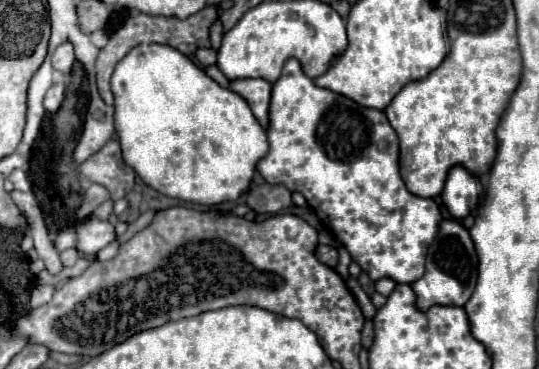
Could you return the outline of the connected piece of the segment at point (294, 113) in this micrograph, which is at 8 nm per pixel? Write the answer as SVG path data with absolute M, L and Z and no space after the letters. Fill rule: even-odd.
M288 59L282 75L272 85L268 143L268 155L256 163L258 173L268 183L300 191L308 205L316 211L322 225L340 239L352 261L356 261L372 281L388 277L396 283L412 285L418 277L422 277L426 249L438 233L442 215L432 199L416 197L406 189L398 165L398 135L382 111L370 107L362 109L352 99L314 85L314 81L304 75L300 63L296 59ZM334 105L340 105L342 111L330 111Z

